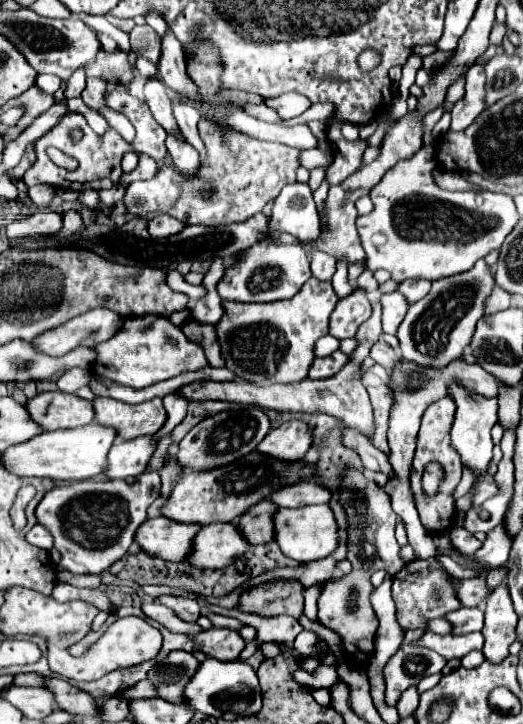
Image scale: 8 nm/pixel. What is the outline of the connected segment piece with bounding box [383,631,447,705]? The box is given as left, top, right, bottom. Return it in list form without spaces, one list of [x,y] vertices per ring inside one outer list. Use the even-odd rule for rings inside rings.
[[[407,631],[399,651],[387,661],[383,669],[387,705],[395,705],[407,687],[417,685],[427,675],[439,673],[447,663],[447,659],[433,649],[415,645],[421,635],[421,631]]]

